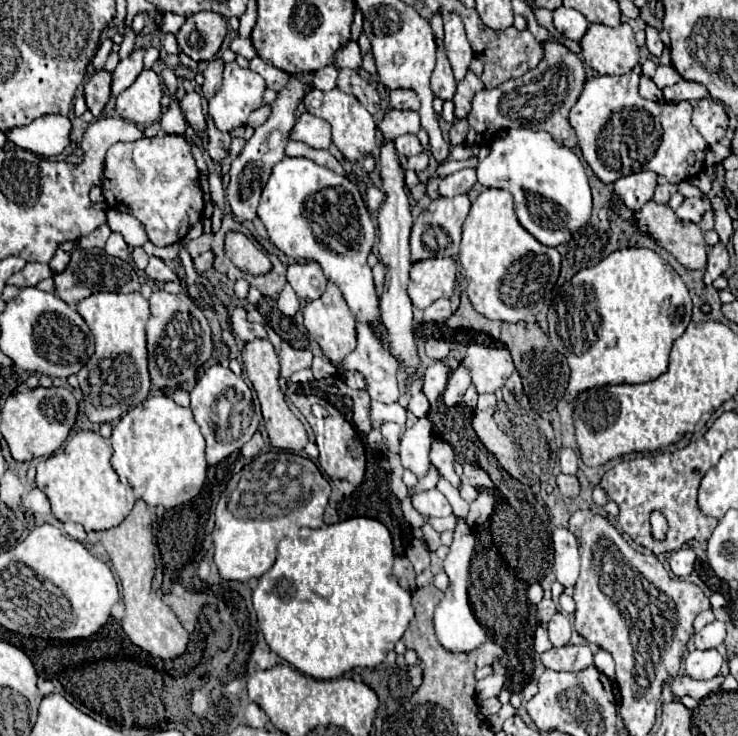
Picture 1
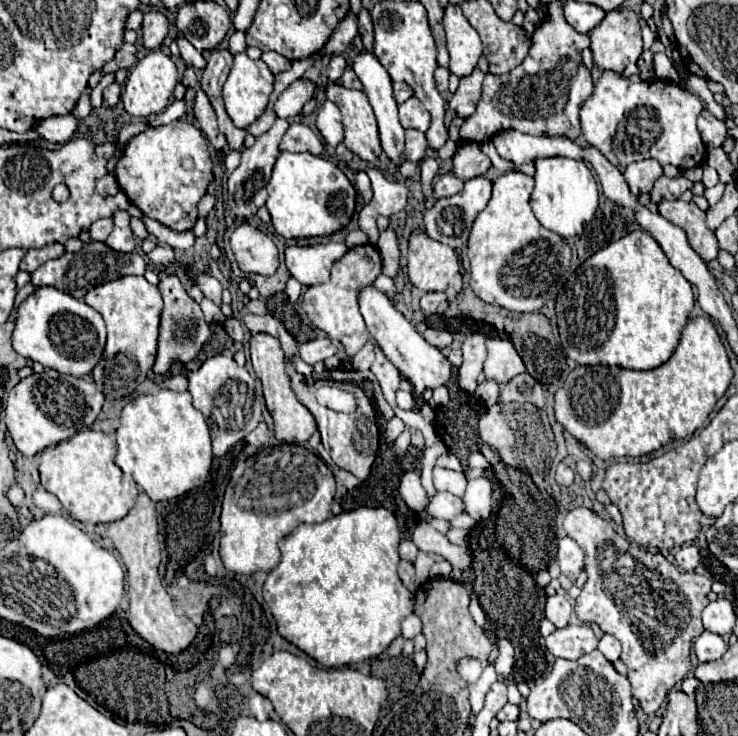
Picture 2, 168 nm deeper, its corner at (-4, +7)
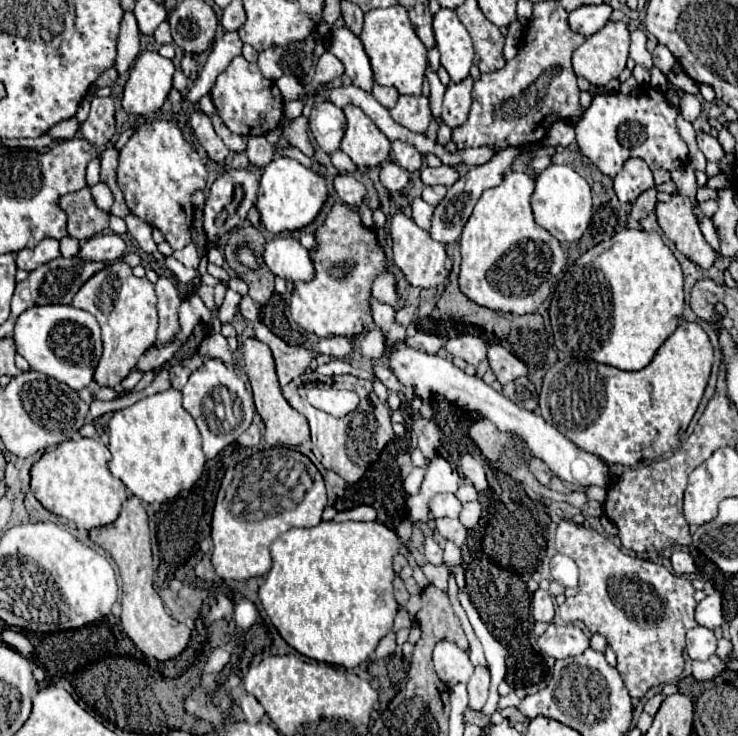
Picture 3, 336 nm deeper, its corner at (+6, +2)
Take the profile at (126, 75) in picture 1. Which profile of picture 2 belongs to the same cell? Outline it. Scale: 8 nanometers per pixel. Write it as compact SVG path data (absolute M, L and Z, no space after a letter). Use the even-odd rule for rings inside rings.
M147 10L145 18L143 18L143 26L141 26L141 34L143 34L143 46L147 50L157 50L163 42L163 38L169 32L169 20L165 14L157 12L157 10Z

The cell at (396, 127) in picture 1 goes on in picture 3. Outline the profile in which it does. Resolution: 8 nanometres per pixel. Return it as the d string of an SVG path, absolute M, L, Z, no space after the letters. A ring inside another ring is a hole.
M401 95L397 105L389 113L399 125L407 127L409 131L425 133L429 127L429 113L431 113L429 97L425 97L425 95L419 95L419 97Z

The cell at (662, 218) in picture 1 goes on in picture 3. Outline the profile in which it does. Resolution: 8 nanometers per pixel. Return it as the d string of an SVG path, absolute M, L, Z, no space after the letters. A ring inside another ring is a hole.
M673 193L667 203L657 203L657 223L675 247L703 269L709 269L719 253L705 241L693 217L693 205L687 195Z

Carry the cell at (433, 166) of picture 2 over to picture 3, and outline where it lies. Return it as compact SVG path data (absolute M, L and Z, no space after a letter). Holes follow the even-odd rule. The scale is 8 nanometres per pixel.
M417 197L417 199L413 201L413 221L415 221L421 229L425 229L425 231L429 231L429 227L431 227L433 211L435 211L435 207L429 205L429 203L425 203L421 197Z

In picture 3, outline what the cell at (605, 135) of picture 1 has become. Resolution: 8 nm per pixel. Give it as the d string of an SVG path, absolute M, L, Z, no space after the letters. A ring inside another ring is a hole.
M641 85L633 93L595 95L591 107L575 125L577 145L581 153L605 175L615 177L623 163L641 157L651 169L673 171L687 161L687 143L681 139L675 125L677 111L659 89Z

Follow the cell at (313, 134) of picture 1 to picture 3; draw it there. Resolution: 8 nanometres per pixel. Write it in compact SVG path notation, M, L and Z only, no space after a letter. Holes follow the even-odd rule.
M319 101L313 105L309 123L311 123L309 125L311 133L315 141L319 143L319 147L329 155L335 153L345 135L347 119L345 119L343 109L339 109L331 101Z

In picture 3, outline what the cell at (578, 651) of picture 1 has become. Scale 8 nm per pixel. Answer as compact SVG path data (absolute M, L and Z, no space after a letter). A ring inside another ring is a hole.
M549 625L547 631L537 639L541 651L555 659L581 655L589 647L589 637L575 625Z

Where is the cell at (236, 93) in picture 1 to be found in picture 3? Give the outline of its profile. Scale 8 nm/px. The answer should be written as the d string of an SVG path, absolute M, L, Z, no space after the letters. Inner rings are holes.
M235 57L229 67L217 77L211 99L215 103L217 113L225 121L225 125L237 133L237 135L267 135L269 131L277 129L281 125L283 117L283 99L281 91L277 91L277 85L271 79L265 79L255 63L245 61L245 57Z

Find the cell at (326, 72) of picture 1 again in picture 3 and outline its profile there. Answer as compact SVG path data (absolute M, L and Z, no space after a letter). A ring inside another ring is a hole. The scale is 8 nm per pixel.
M325 51L325 53L321 55L321 59L319 59L317 67L315 67L313 83L315 83L315 85L319 85L319 83L323 83L323 85L325 85L325 83L329 83L329 81L333 81L333 79L341 77L343 73L345 73L343 63L341 63L333 53Z

